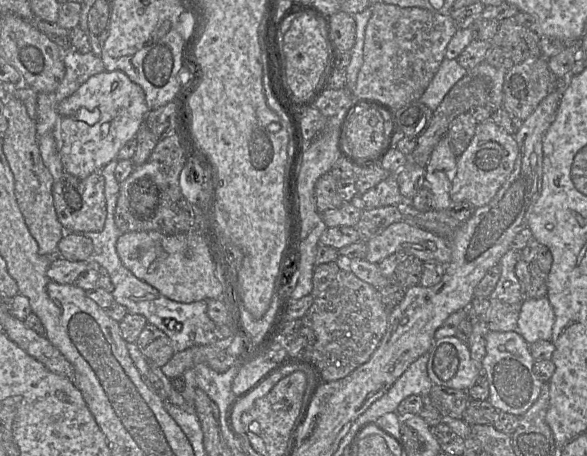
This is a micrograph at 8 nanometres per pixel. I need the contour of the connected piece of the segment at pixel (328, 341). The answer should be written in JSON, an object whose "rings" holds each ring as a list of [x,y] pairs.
{"rings":[[[344,264],[335,279],[314,301],[302,319],[303,326],[315,333],[315,343],[310,346],[311,359],[319,368],[324,382],[344,378],[373,354],[388,326],[389,310],[383,304],[380,292],[352,273]]]}

